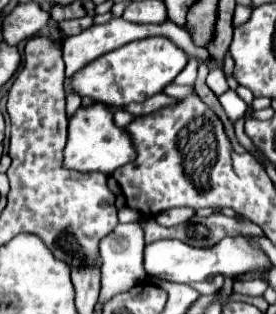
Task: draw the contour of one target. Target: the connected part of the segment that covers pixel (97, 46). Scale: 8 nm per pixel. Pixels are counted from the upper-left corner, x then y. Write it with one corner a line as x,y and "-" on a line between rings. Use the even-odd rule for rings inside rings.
121,17
109,21
109,23
103,23
103,25
93,25
89,29
85,29
83,33
79,35
73,35
73,37
67,37
65,39
65,47
63,47
63,61
65,61
65,75
71,79
77,71
81,71
85,65
89,65
91,61
99,59
101,55
109,53
109,51
115,51
131,41
137,41
137,39
145,39
145,37
151,37
151,35
167,35
171,37
176,45
179,45
189,56
201,57
203,61
210,60
208,51
203,47
197,47
193,41
191,41
191,35
183,29
183,27
177,27
175,23
161,23
161,25
147,25
147,23
129,23

